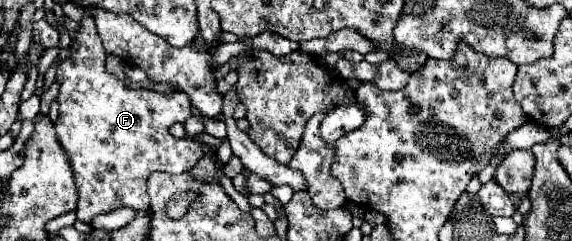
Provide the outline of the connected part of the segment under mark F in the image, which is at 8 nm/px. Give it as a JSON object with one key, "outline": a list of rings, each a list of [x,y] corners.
{"outline":[[[86,17],[80,25],[82,31],[74,37],[76,53],[70,59],[58,61],[56,65],[56,81],[60,83],[60,93],[58,93],[60,115],[54,127],[70,159],[74,179],[78,185],[76,215],[82,223],[90,225],[98,213],[108,213],[118,207],[146,209],[146,199],[148,199],[146,179],[152,171],[166,171],[166,173],[190,171],[204,153],[196,143],[188,139],[176,139],[168,133],[168,127],[172,123],[184,123],[192,115],[192,105],[188,95],[184,91],[164,95],[150,89],[126,87],[116,75],[106,71],[106,59],[104,59],[106,53],[102,41],[98,39],[94,23]]]}

